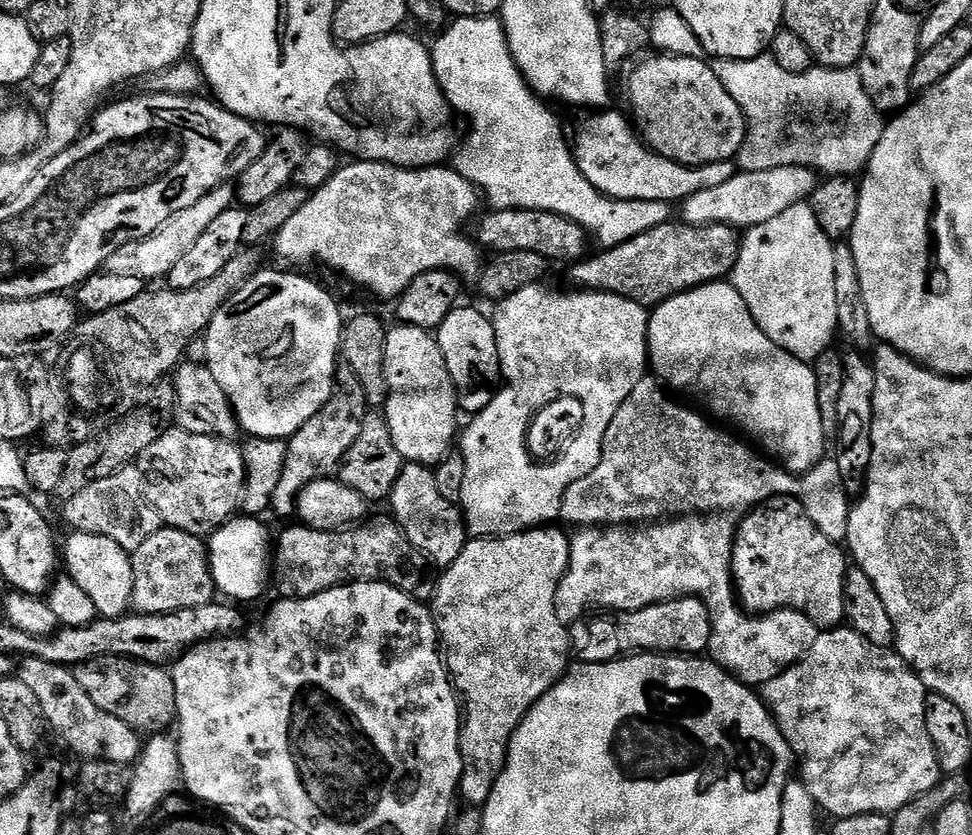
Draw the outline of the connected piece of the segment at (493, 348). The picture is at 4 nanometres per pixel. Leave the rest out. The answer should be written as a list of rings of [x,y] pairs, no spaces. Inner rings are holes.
[[[457,306],[434,332],[442,358],[446,358],[446,370],[456,383],[456,402],[461,413],[475,414],[486,410],[502,387],[498,342],[491,319],[476,308]]]

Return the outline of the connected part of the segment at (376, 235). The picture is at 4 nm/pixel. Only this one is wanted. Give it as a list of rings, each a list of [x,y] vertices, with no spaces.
[[[361,159],[348,163],[352,164],[337,167],[335,174],[309,195],[306,206],[302,206],[302,210],[298,210],[298,214],[276,233],[274,245],[282,259],[293,260],[296,264],[321,260],[326,267],[349,276],[354,283],[369,288],[376,296],[385,296],[389,302],[399,298],[410,282],[423,272],[445,271],[457,278],[479,277],[482,249],[471,235],[463,236],[464,227],[468,219],[470,224],[477,215],[476,207],[481,200],[475,185],[452,166],[397,168],[379,160]]]

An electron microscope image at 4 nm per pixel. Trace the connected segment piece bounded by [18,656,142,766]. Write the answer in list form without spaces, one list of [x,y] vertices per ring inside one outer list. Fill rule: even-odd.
[[[23,657],[18,664],[18,678],[34,690],[38,702],[42,705],[43,714],[48,719],[49,729],[55,730],[65,742],[85,761],[105,760],[115,764],[135,765],[142,751],[142,736],[131,724],[106,714],[102,706],[82,690],[75,671],[66,664],[42,662],[42,658]],[[141,739],[141,740],[140,740]]]

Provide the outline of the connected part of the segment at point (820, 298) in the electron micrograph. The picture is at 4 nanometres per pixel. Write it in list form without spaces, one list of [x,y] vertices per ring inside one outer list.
[[[805,202],[790,206],[790,210],[778,214],[778,218],[770,218],[770,222],[762,222],[762,226],[747,229],[740,242],[738,262],[732,271],[730,283],[736,287],[738,294],[742,294],[754,322],[758,322],[758,326],[766,334],[766,338],[770,338],[770,342],[782,346],[782,350],[794,354],[794,358],[805,362],[814,362],[822,353],[833,347],[832,339],[837,339],[838,336],[838,293],[834,291],[834,241],[824,233],[822,226],[818,226],[818,218],[814,218],[811,203]]]

